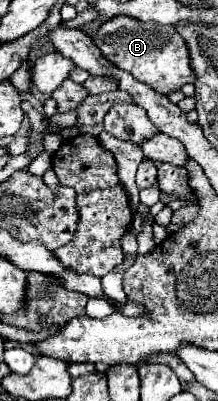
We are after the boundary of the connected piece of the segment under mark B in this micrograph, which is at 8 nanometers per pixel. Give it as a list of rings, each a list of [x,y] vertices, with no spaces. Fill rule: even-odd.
[[[117,16],[107,20],[97,34],[93,34],[93,42],[111,64],[129,72],[135,80],[151,86],[159,94],[167,96],[181,90],[183,84],[195,82],[189,48],[173,26],[153,26],[153,22],[137,22],[137,18]]]

